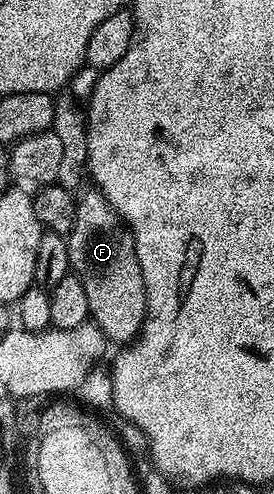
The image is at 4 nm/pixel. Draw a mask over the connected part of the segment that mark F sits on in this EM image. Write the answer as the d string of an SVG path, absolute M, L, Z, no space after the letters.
M97 190L86 192L77 197L76 218L69 236L66 237L68 246L68 258L73 275L84 286L84 294L88 294L88 310L93 323L106 335L107 341L115 345L125 346L137 337L146 320L146 291L144 290L144 278L140 270L140 264L134 253L134 238L130 235L130 229L126 227L123 219L115 208L111 208L106 197Z

